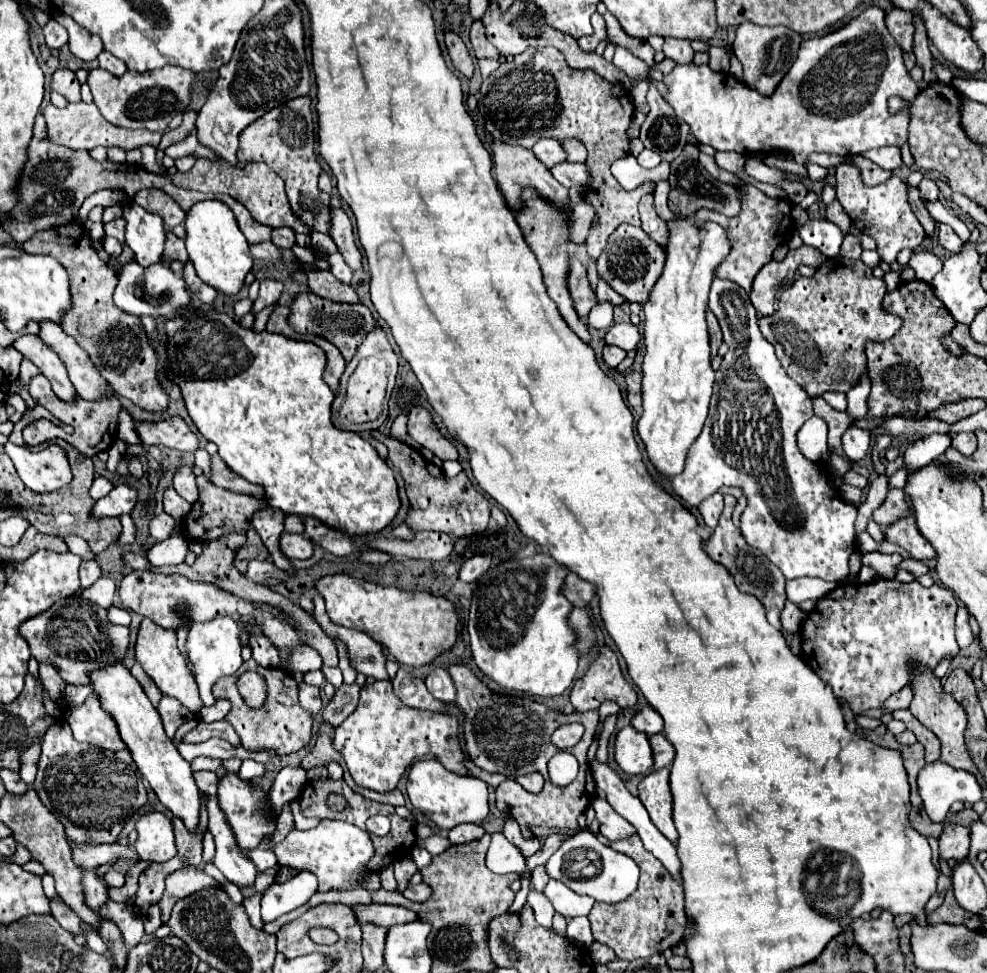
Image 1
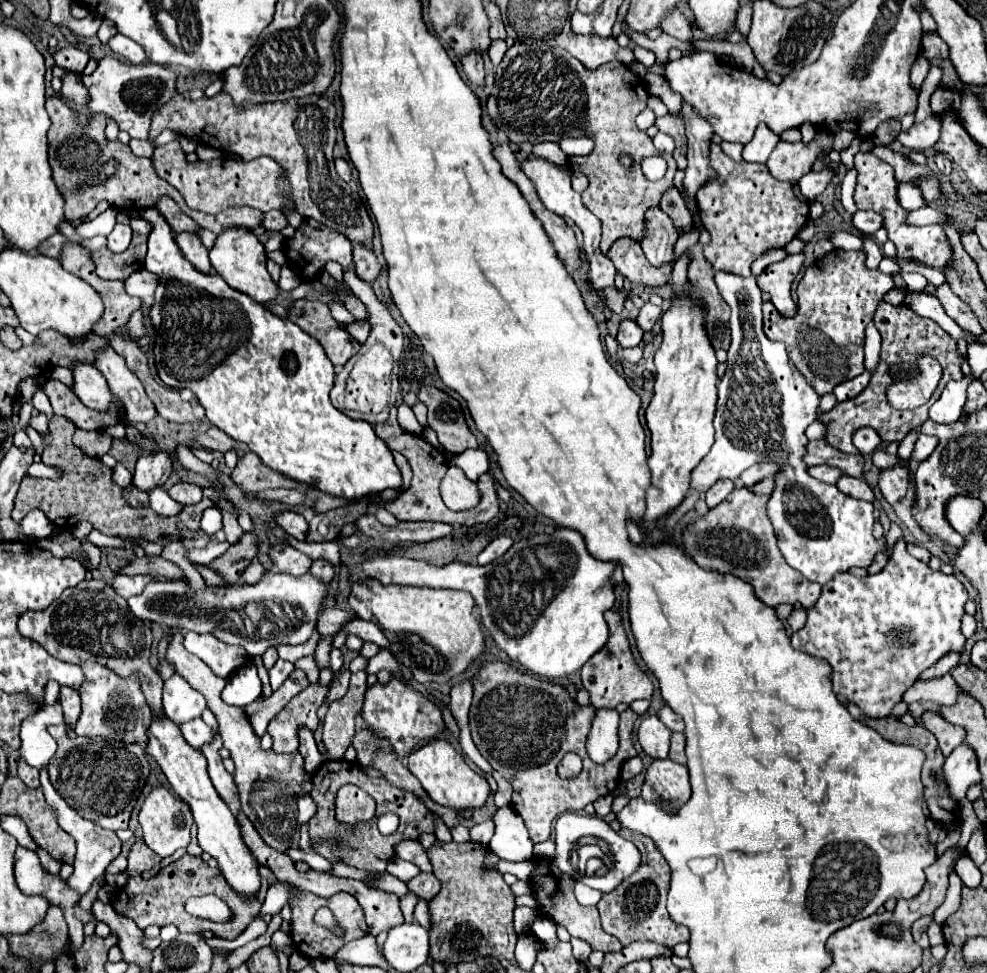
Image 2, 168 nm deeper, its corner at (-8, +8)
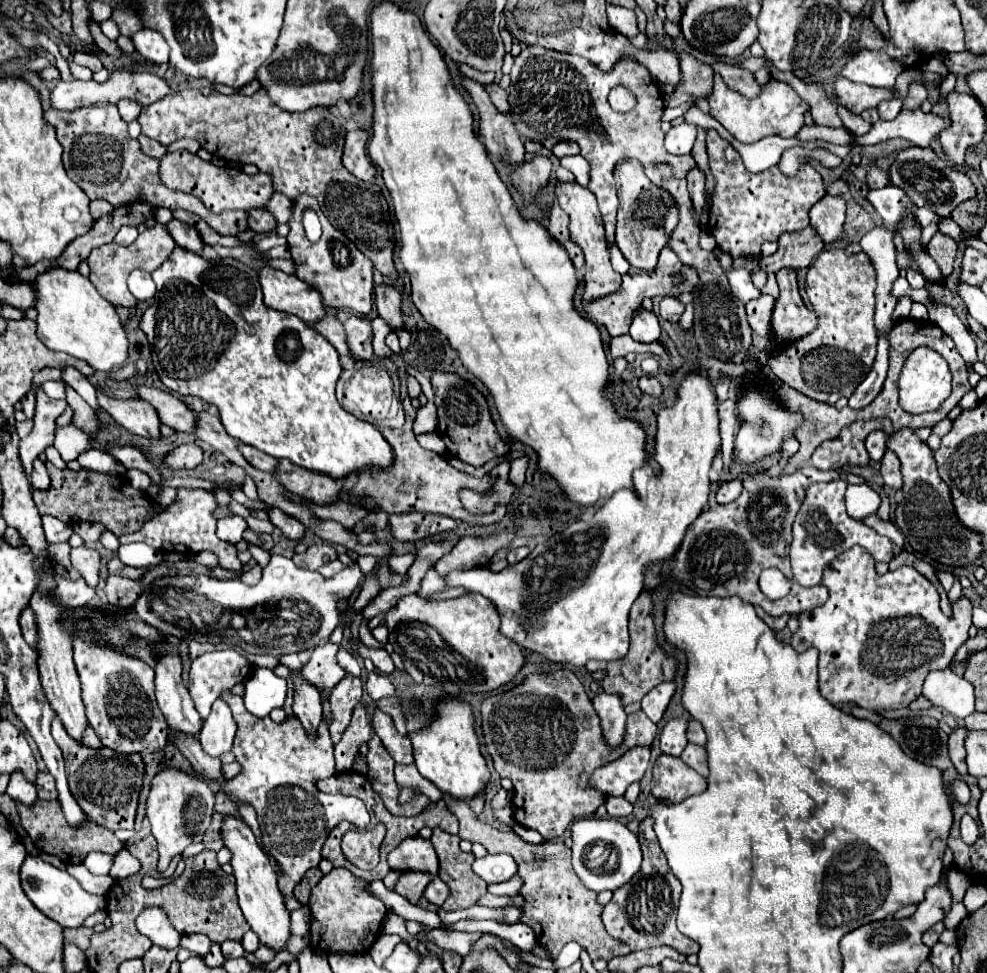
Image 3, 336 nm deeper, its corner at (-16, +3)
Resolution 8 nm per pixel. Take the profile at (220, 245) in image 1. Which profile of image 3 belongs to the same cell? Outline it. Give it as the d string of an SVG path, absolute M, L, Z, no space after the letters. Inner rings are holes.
M262 266L258 270L258 280L264 292L264 304L268 308L294 314L308 324L324 316L322 296L300 278Z

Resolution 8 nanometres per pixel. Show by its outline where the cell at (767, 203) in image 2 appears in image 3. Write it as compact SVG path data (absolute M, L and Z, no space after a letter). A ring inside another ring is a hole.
M708 130L706 148L708 148L708 158L710 158L710 172L714 176L714 192L712 192L708 230L716 238L718 248L732 256L732 268L744 268L748 272L756 272L758 264L760 264L760 256L762 256L760 246L766 240L778 240L784 232L796 232L810 224L808 212L826 194L824 182L810 164L800 166L800 172L792 178L784 178L784 174L780 174L778 166L772 166L770 170L764 170L758 174L752 174L744 168L740 154L716 130Z

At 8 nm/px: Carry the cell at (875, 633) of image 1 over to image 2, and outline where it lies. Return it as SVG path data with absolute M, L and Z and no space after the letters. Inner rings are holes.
M900 537L886 567L876 575L856 577L850 571L836 573L824 587L814 607L808 609L806 625L792 633L794 649L828 661L832 667L832 691L856 703L868 717L888 717L904 691L920 677L924 669L934 665L948 651L962 651L966 637L960 631L964 603L968 601L966 587L942 571L932 571L926 563L914 559L906 551L906 541Z

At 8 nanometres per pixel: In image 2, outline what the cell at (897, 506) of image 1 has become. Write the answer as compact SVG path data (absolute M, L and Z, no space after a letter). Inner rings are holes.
M894 465L890 469L882 469L878 487L888 503L896 503L908 493L910 487L910 469L904 469L902 465Z

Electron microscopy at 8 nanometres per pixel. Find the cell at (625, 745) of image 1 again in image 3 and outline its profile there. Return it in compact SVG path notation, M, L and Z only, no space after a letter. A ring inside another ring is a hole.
M674 718L668 720L666 726L660 732L660 750L662 754L670 754L670 756L680 756L684 746L688 744L686 740L686 718Z

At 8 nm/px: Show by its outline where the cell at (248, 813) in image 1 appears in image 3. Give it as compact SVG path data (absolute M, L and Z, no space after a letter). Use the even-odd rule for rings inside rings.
M232 690L220 694L220 698L228 702L238 724L232 754L242 764L242 772L228 780L224 790L238 802L248 802L254 806L262 830L262 846L276 858L282 870L278 876L280 890L284 894L292 894L306 870L318 866L322 860L320 850L330 830L342 820L348 820L356 828L364 830L370 824L370 814L360 798L328 796L316 788L318 780L336 774L332 754L334 744L330 740L326 722L320 724L316 740L310 740L296 718L284 724L274 724L270 716L252 716L244 708L242 698L234 696Z

